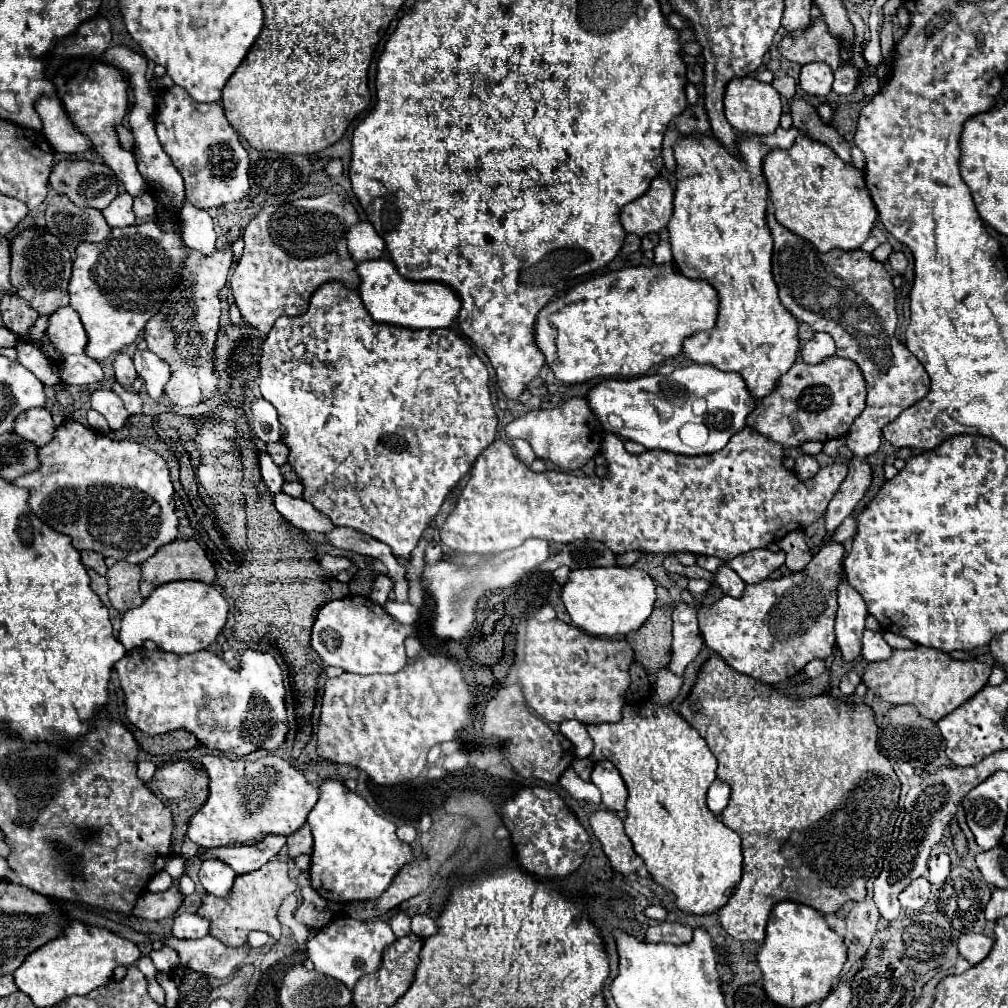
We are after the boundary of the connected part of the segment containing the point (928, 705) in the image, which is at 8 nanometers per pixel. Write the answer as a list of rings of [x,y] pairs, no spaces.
[[[917,645],[915,649],[893,649],[893,655],[889,659],[869,663],[861,681],[883,701],[891,705],[915,705],[921,717],[937,723],[961,707],[961,703],[969,701],[977,691],[981,691],[989,675],[991,667],[985,663],[957,661],[943,651]]]

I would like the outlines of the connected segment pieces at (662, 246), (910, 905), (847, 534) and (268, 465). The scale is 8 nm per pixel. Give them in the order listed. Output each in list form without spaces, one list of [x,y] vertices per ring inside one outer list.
[[[665,239],[659,241],[659,245],[653,249],[655,251],[655,259],[653,263],[655,265],[665,265],[665,263],[671,263],[671,249],[669,249],[669,243]]]
[[[925,877],[915,879],[905,891],[899,895],[899,903],[905,909],[921,909],[929,897],[929,881]]]
[[[847,517],[847,519],[839,525],[839,529],[831,535],[831,541],[845,543],[847,539],[851,539],[851,537],[855,535],[855,531],[857,531],[857,521],[855,521],[853,517]]]
[[[261,451],[259,455],[259,465],[261,465],[261,477],[267,485],[267,489],[275,495],[275,493],[281,493],[283,485],[285,485],[285,477],[281,475],[279,467],[273,463],[273,459],[269,459],[269,453]]]

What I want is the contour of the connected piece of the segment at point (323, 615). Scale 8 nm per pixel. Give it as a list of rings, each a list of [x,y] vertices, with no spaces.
[[[349,595],[329,601],[315,619],[311,633],[311,647],[319,653],[325,665],[341,667],[347,673],[397,673],[407,665],[405,639],[417,637],[413,625],[403,625],[389,617],[389,613],[369,597]]]

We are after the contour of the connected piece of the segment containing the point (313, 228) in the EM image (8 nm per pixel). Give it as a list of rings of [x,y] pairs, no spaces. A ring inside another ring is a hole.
[[[337,193],[265,207],[243,231],[243,257],[229,283],[247,323],[267,333],[277,317],[305,313],[311,293],[321,283],[333,279],[343,281],[349,289],[357,289],[361,277],[345,243],[345,235],[353,223],[359,223],[355,207]]]

